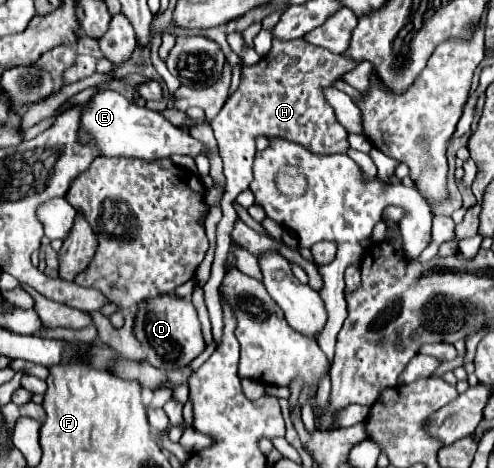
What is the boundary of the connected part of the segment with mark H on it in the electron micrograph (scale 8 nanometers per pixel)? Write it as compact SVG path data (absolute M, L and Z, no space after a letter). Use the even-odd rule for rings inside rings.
M274 39L272 49L252 67L242 69L242 81L238 91L224 103L222 111L212 121L212 129L220 147L220 155L224 159L224 177L226 177L225 193L220 201L222 219L216 228L216 257L212 263L212 275L204 285L206 307L210 313L212 333L216 345L222 341L224 321L222 321L222 305L218 301L218 287L222 281L222 267L230 249L231 232L238 215L232 201L248 189L253 180L252 166L256 153L256 135L266 137L288 137L316 153L346 153L348 149L348 131L336 121L332 107L326 103L322 95L322 85L330 87L342 73L354 69L354 63L344 59L342 55L334 55L328 49L320 49L316 45L308 45L304 39L278 41Z

